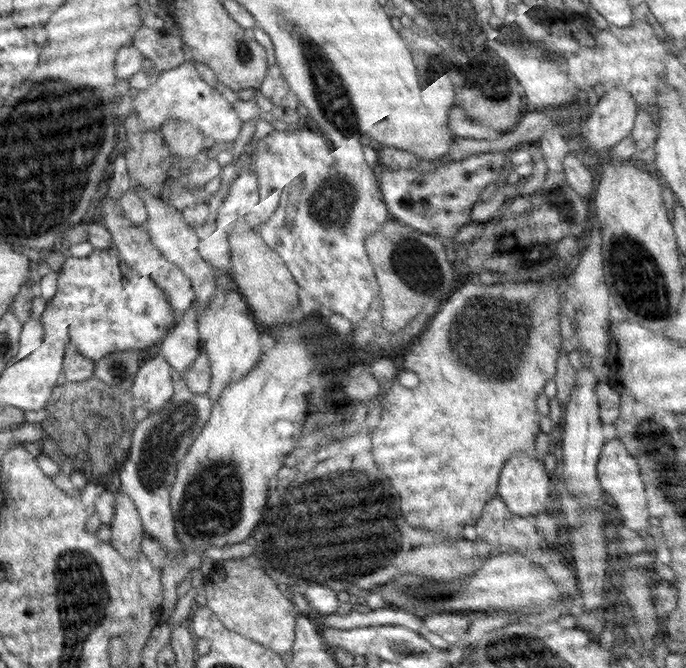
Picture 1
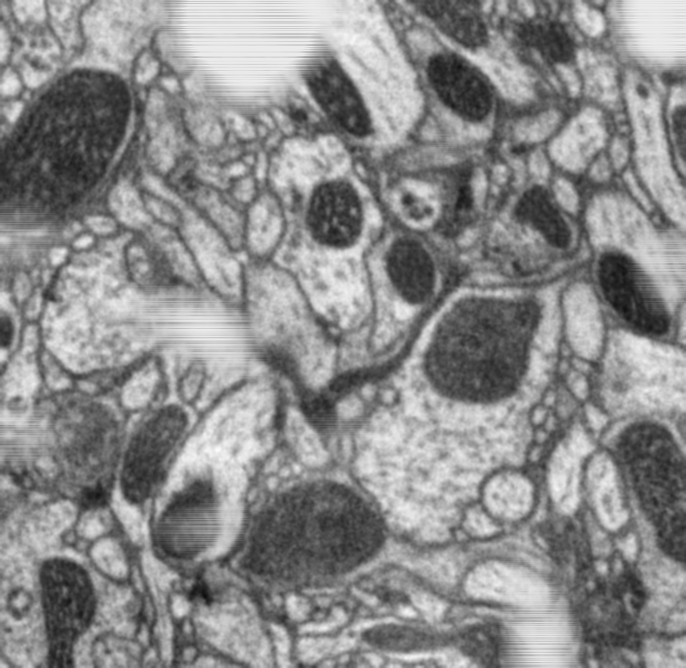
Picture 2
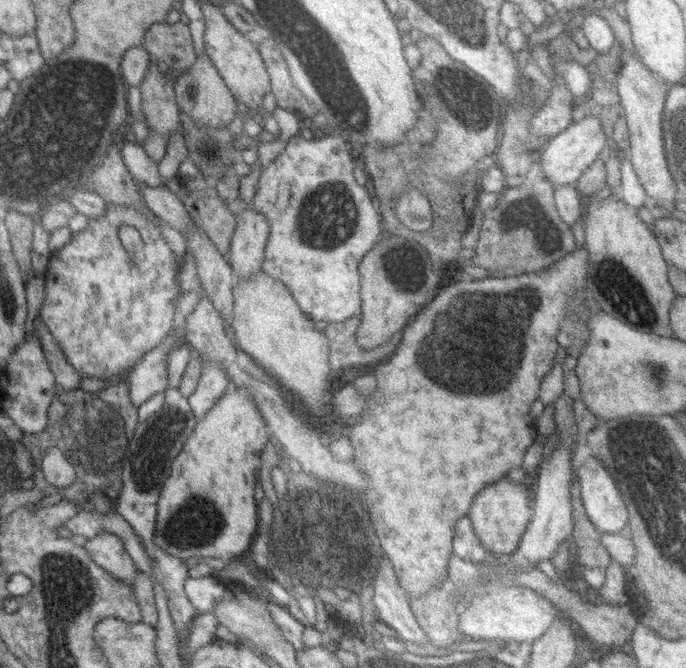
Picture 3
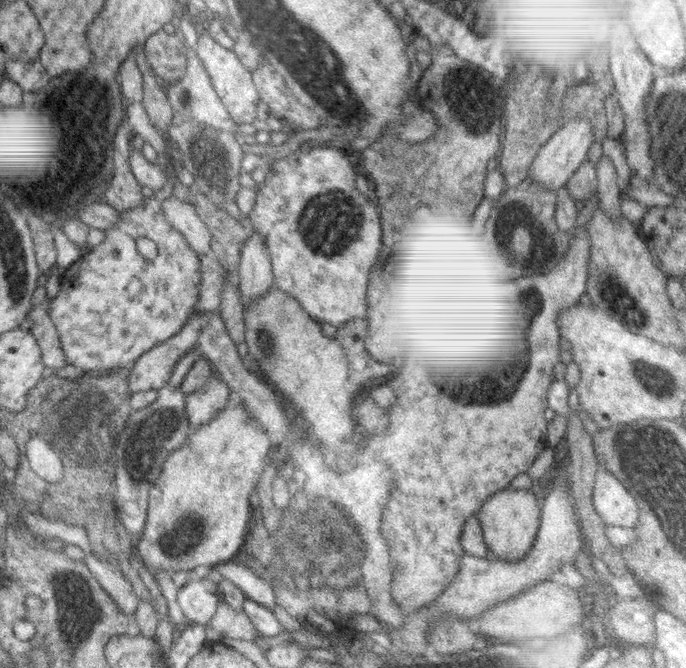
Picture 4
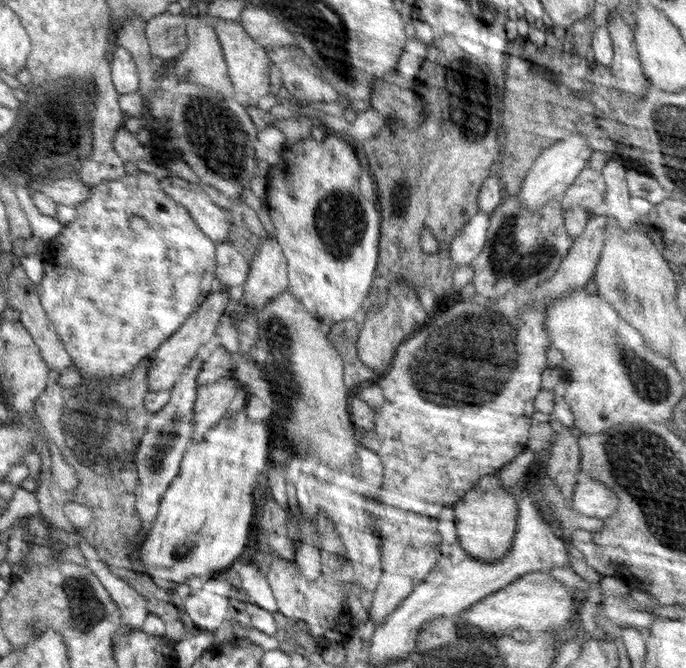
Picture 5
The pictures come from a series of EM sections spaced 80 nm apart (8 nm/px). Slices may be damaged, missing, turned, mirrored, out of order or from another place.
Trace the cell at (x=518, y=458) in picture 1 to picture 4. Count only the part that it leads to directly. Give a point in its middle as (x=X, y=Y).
(x=511, y=518)

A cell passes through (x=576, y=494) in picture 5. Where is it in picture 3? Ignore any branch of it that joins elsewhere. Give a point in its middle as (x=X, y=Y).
(x=604, y=504)

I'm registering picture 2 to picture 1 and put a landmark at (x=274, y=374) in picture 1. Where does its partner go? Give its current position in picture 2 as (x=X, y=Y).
(x=263, y=380)

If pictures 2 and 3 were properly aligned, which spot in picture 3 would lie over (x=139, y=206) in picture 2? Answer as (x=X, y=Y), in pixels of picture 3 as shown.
(x=131, y=191)

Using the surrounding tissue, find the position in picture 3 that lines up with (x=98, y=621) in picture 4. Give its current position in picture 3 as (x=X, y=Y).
(x=90, y=600)

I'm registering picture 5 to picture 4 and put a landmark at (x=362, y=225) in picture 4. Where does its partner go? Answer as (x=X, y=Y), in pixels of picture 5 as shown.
(x=366, y=232)

